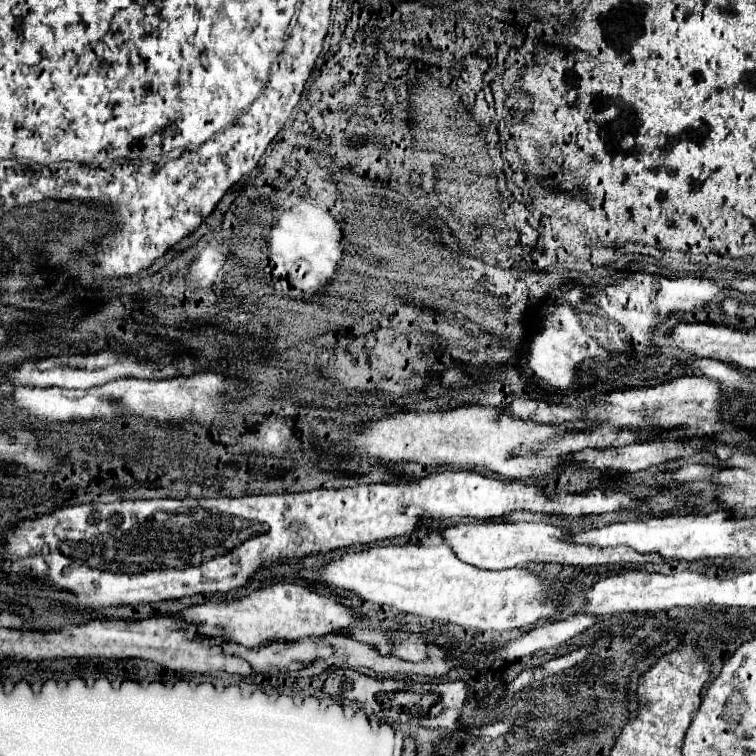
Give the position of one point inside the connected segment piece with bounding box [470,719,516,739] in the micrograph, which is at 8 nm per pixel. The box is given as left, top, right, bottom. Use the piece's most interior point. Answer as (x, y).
(499, 728)

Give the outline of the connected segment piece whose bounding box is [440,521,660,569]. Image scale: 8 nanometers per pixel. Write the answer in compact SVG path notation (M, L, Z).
M482 521L482 523L460 523L440 531L442 539L450 549L466 563L480 569L508 569L532 563L562 563L574 567L590 565L614 565L614 563L660 563L658 555L640 555L626 547L586 547L586 545L564 545L560 539L568 531L562 531L546 523L510 523L510 521Z

